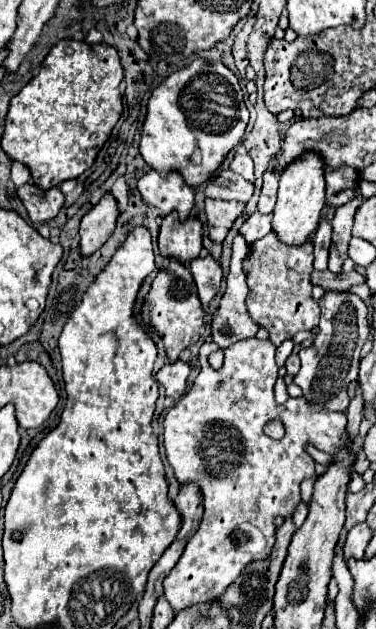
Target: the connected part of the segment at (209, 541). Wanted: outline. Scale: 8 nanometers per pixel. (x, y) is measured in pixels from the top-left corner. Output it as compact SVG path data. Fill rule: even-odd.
M247 339L237 341L223 349L225 363L221 369L213 369L207 357L217 351L215 343L203 343L199 349L201 371L193 383L193 387L179 399L179 403L167 411L163 421L163 437L165 437L165 453L167 461L175 471L175 477L181 485L195 481L203 495L203 521L197 533L189 539L179 563L163 581L163 595L171 603L175 611L181 611L193 603L213 601L225 593L225 589L239 577L239 573L251 561L263 561L271 555L275 545L275 517L293 517L297 505L301 503L301 481L317 479L315 461L307 453L307 445L317 447L329 455L337 455L343 445L343 433L347 425L345 413L323 413L311 411L309 401L303 397L293 397L287 403L279 405L273 399L273 385L277 381L277 363L275 363L275 345L269 339ZM273 419L279 419L285 427L285 437L275 441L265 435L265 425ZM247 533L249 541L239 543L239 535Z

